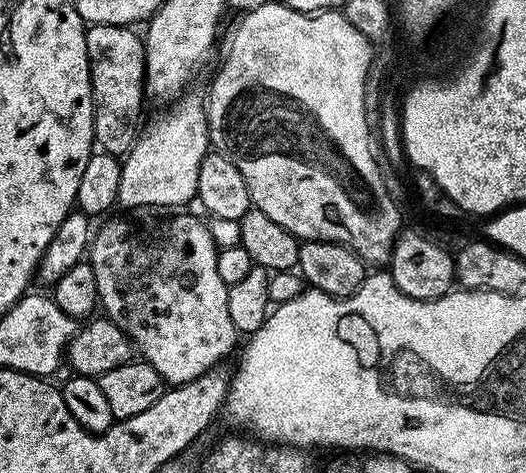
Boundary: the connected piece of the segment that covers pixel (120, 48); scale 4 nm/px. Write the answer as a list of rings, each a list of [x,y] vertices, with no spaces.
[[[95,23],[85,33],[93,90],[93,138],[102,152],[116,157],[125,157],[138,140],[141,106],[147,103],[145,41],[133,31],[132,26]]]

